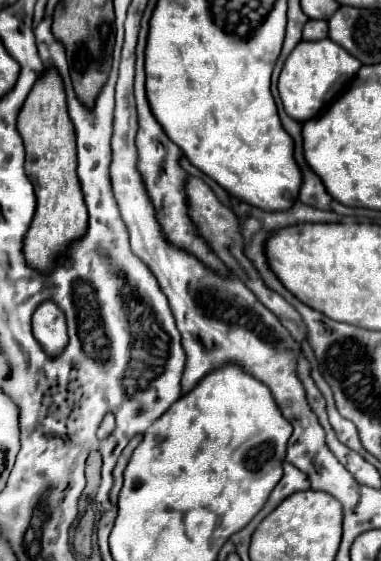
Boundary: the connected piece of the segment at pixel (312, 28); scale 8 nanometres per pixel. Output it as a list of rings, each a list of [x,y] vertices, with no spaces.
[[[307,21],[303,27],[305,41],[319,41],[327,37],[327,21]]]

